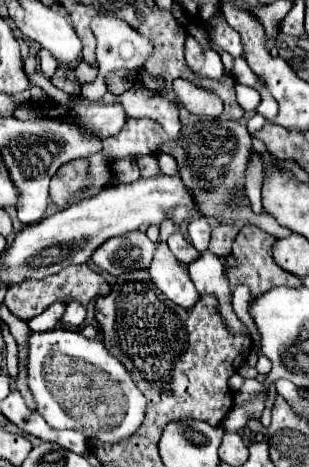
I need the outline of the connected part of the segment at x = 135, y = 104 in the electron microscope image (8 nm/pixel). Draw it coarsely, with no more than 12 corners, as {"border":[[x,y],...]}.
{"border":[[147,87],[97,99],[121,103],[129,117],[151,117],[169,135],[173,147],[181,131],[179,109]]}

